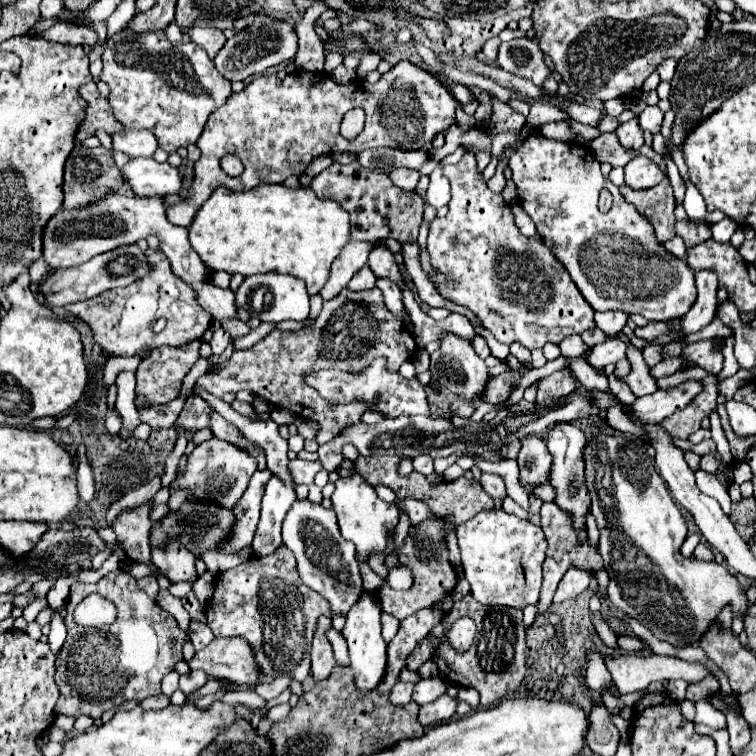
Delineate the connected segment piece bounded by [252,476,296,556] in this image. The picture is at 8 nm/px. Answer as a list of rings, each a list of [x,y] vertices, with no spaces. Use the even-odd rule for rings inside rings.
[[[272,476],[266,484],[266,492],[262,498],[262,516],[252,542],[252,550],[256,556],[268,556],[276,552],[282,544],[282,520],[288,508],[294,504],[296,492],[292,486],[284,484],[278,476]]]

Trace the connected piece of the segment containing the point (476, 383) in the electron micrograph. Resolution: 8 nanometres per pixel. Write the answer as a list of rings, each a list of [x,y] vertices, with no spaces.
[[[442,334],[440,348],[430,354],[430,374],[434,382],[446,386],[450,392],[466,402],[478,402],[478,396],[484,392],[488,382],[488,368],[484,360],[478,358],[478,354],[474,352],[472,342],[456,334]]]

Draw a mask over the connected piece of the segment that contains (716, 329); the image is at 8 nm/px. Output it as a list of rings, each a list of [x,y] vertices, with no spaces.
[[[715,316],[713,321],[699,332],[685,337],[686,342],[696,342],[701,339],[710,339],[714,337],[726,338],[733,333],[732,329],[727,327],[719,318]]]

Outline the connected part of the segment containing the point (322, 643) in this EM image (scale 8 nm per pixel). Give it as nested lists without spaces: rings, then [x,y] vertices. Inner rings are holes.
[[[320,616],[318,628],[316,628],[316,634],[314,634],[314,640],[312,640],[312,668],[310,668],[310,674],[314,676],[316,682],[326,680],[332,674],[332,668],[336,666],[332,644],[324,636],[324,632],[330,628],[330,624],[332,622],[330,622],[328,616]]]

